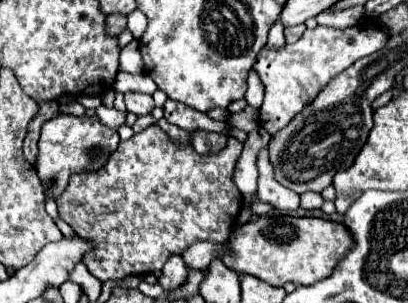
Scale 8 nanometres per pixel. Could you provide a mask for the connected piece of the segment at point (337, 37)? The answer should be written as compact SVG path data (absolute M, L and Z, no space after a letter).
M360 23L350 29L332 29L332 27L316 27L306 29L306 33L292 45L284 45L282 49L270 49L264 47L258 53L254 69L258 71L262 83L264 83L264 103L260 107L260 125L274 135L282 127L290 123L290 119L300 113L308 103L314 101L314 97L344 69L348 69L352 63L362 59L364 55L372 55L374 51L380 51L388 41L388 35L380 27L372 27L372 23Z

